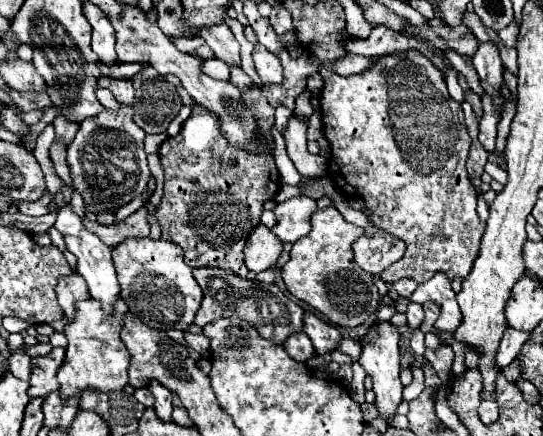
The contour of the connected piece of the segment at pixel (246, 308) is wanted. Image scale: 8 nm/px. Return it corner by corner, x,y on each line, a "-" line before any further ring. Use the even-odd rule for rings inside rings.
194,269
194,279
204,291
204,301
194,321
200,327
224,317
240,317
248,321
254,329
258,329
262,337
272,339
272,343
278,345
284,345
290,335
302,331
304,323
302,307
296,305
288,295
284,295
274,283
266,285
258,281
248,281
222,269

